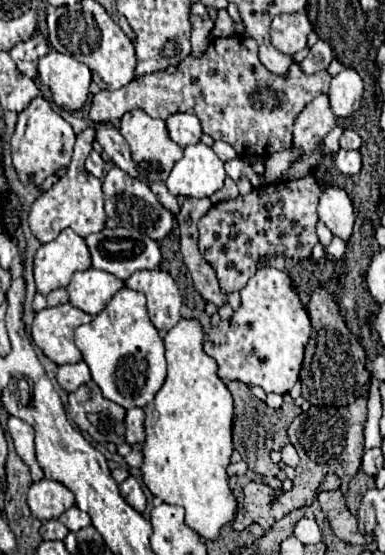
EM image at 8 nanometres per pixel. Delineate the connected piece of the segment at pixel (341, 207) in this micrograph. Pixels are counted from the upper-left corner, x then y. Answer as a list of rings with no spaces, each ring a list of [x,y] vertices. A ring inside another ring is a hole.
[[[326,186],[326,190],[320,196],[318,216],[320,220],[324,220],[324,224],[330,228],[334,236],[342,238],[348,244],[352,236],[352,226],[354,226],[354,210],[344,190]]]

